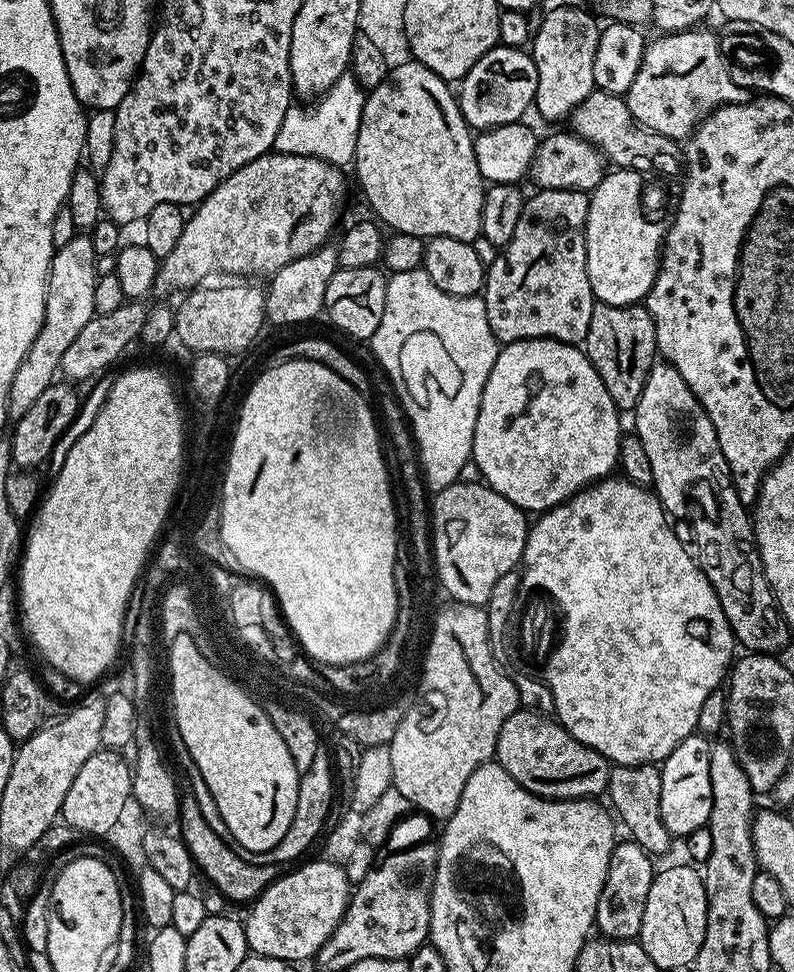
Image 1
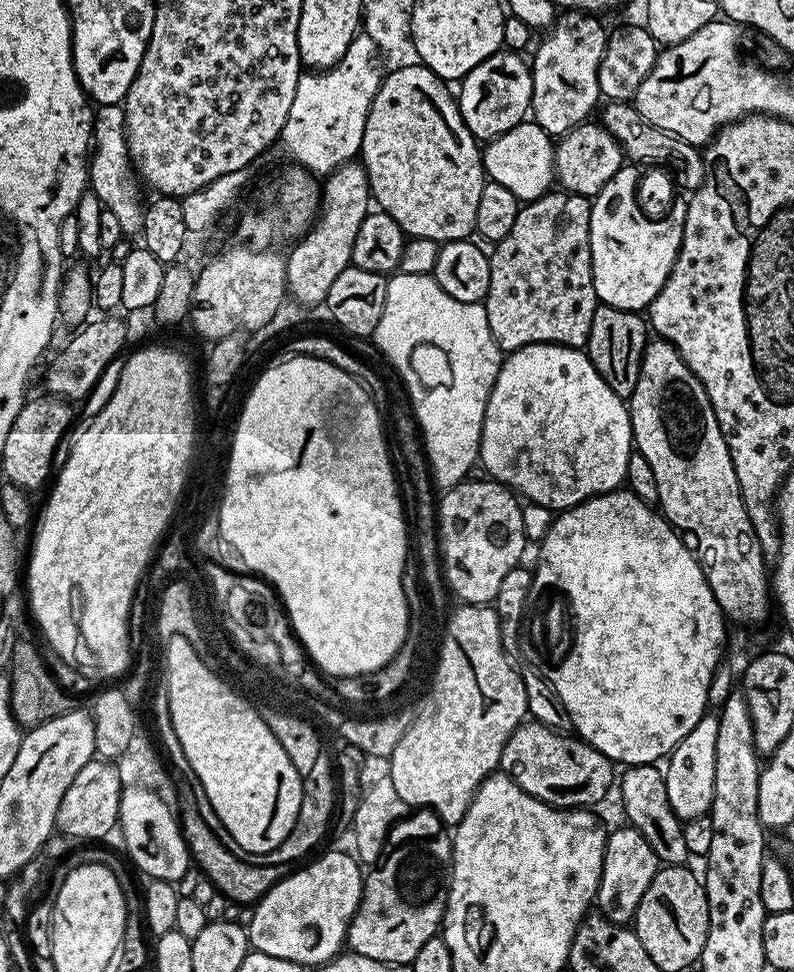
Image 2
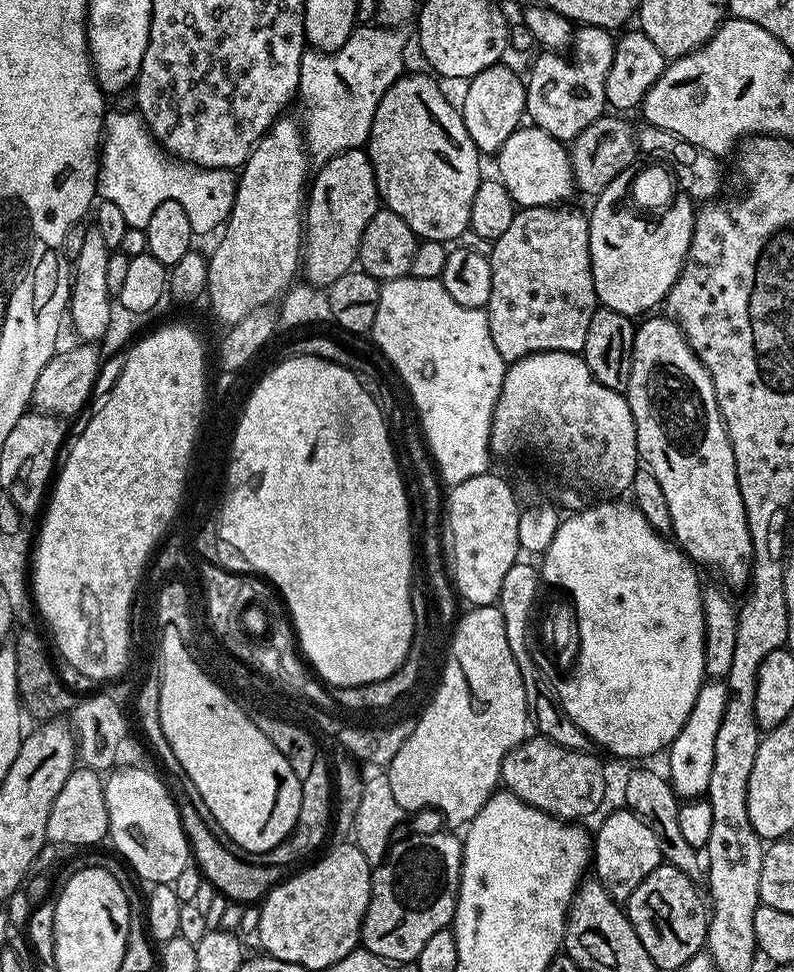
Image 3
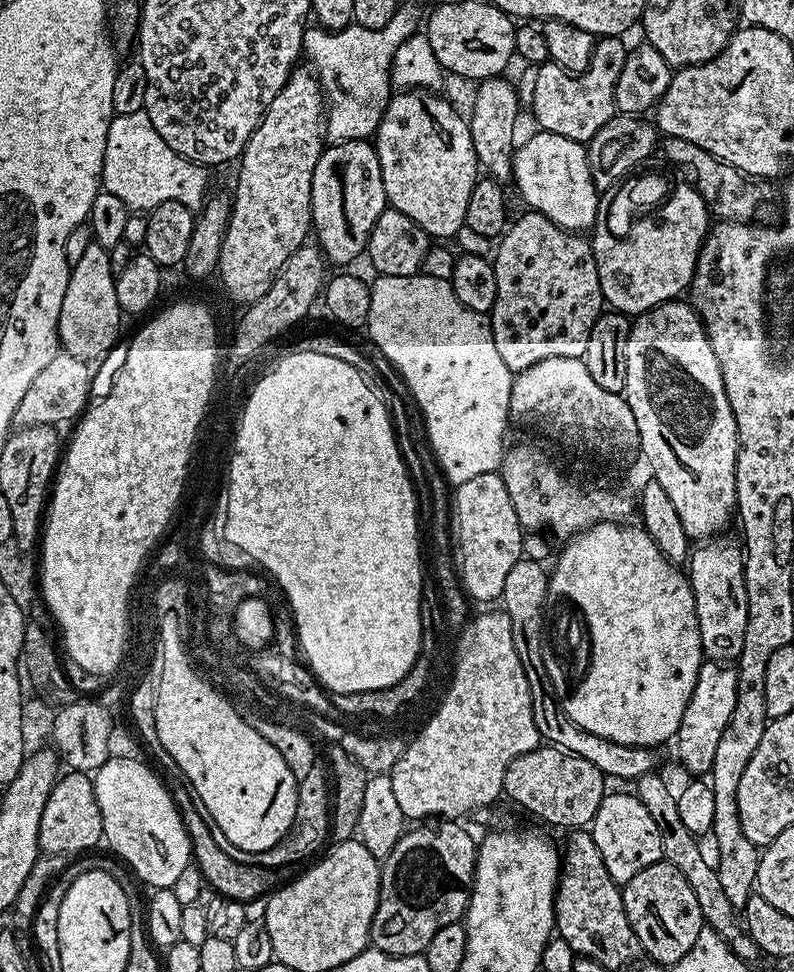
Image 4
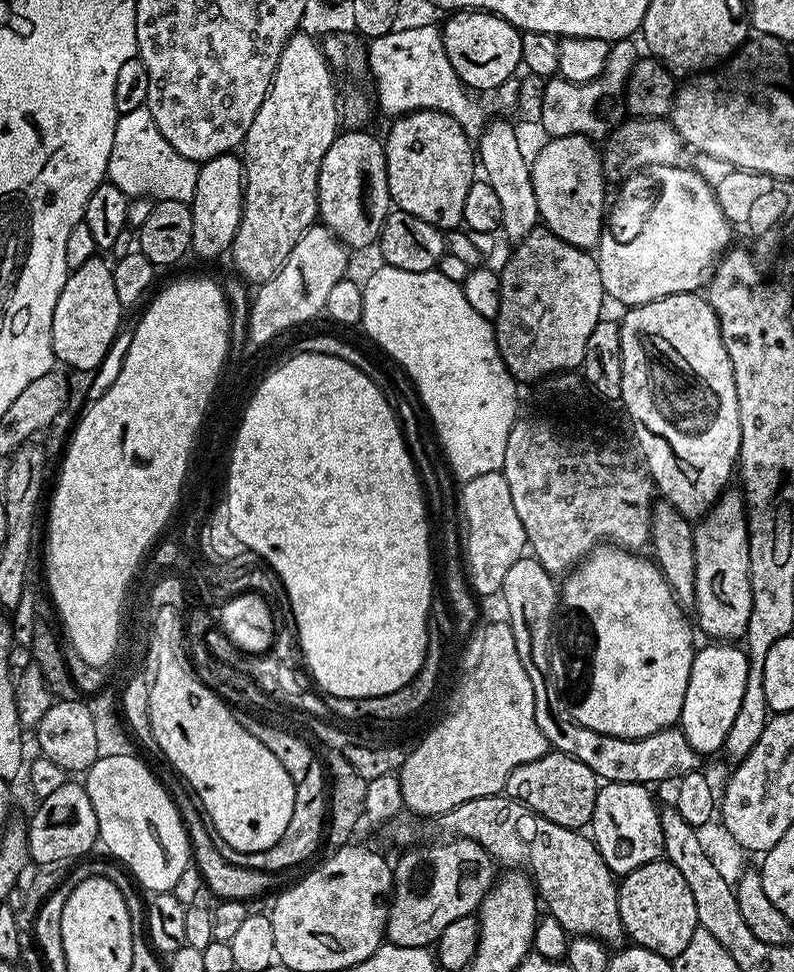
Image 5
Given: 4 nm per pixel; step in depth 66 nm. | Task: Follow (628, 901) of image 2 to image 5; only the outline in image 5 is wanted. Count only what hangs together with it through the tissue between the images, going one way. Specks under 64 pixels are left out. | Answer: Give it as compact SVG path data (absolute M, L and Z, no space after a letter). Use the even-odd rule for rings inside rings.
M604 782L596 795L590 835L606 866L617 877L623 878L638 870L638 866L646 866L651 860L661 859L664 851L660 808L648 792L651 791L642 784Z

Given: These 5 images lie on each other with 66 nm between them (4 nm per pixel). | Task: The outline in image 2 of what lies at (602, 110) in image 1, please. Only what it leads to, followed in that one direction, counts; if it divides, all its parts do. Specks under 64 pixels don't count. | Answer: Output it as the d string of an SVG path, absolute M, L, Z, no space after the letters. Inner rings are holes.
M608 102L603 108L603 126L620 143L620 149L624 151L629 161L637 160L632 162L637 165L644 164L640 166L666 166L677 189L695 190L704 183L706 165L701 149L697 145L672 136L666 130L658 130L658 126L646 122L646 118L642 118L642 114L638 114L638 110L631 103Z

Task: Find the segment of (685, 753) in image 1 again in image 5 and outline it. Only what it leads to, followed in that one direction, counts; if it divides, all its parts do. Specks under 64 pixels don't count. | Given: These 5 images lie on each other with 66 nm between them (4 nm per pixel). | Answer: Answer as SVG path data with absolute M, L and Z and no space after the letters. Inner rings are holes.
M708 642L705 645L697 651L690 666L690 682L686 686L686 698L682 698L678 727L692 749L707 758L711 752L719 753L723 749L726 734L730 734L730 726L734 726L738 706L742 706L748 677L748 654L732 642Z

